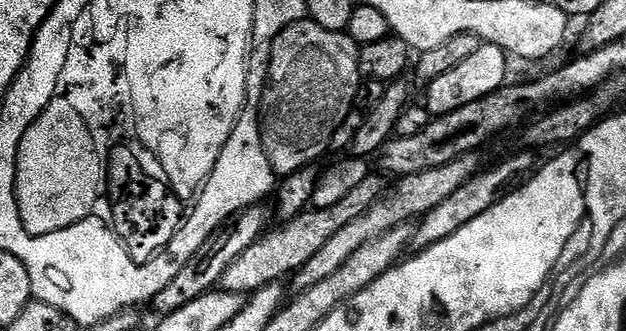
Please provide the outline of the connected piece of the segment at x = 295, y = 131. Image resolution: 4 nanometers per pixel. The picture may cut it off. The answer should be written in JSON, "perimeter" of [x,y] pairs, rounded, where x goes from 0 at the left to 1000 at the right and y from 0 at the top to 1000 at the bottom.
{"perimeter":[[[474,54],[442,106],[433,139],[423,263],[415,281],[420,311],[436,317],[419,332],[414,384],[427,489],[444,535],[454,538],[481,508],[505,498],[505,483],[526,444],[534,444],[542,381],[548,381],[556,350],[565,347],[564,311],[573,302],[577,254],[580,266],[573,139],[551,97],[530,97],[492,54]]]}

